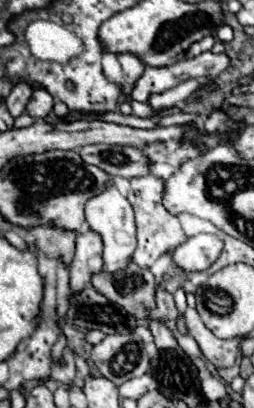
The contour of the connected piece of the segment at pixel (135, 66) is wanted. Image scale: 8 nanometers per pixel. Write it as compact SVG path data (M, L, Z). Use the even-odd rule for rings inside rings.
M124 53L124 55L118 55L118 61L122 65L122 71L124 71L124 79L126 83L134 85L142 73L144 73L144 65L140 63L140 59L136 55L130 55L130 53Z

